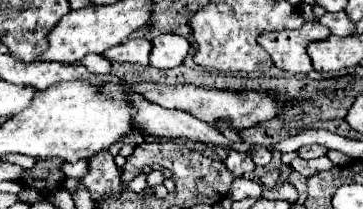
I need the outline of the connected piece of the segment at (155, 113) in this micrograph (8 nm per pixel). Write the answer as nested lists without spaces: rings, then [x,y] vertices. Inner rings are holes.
[[[137,93],[131,95],[133,107],[137,109],[135,123],[139,129],[147,135],[157,135],[157,137],[185,137],[197,143],[205,145],[231,145],[231,141],[213,129],[211,125],[205,125],[203,121],[191,117],[189,113],[181,113],[175,109],[163,109],[159,105],[153,105],[139,97]]]

